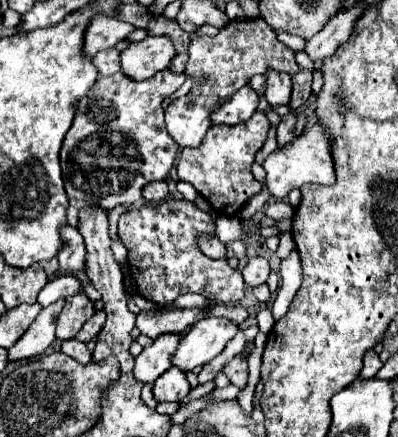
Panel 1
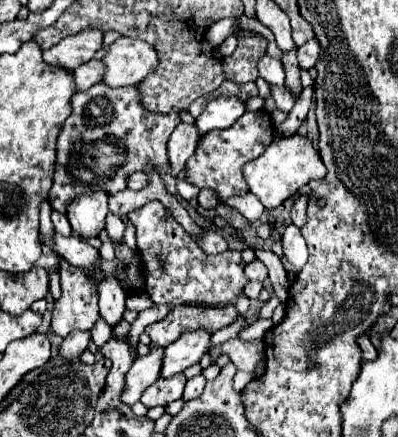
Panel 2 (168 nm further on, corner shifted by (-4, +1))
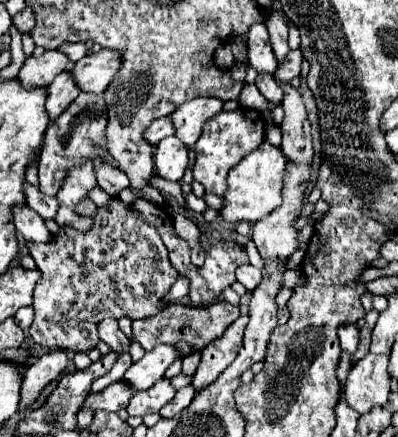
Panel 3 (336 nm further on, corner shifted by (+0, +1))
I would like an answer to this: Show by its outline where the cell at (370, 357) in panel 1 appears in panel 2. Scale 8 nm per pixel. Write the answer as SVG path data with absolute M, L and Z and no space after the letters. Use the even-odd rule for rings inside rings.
M369 337L359 339L359 343L361 343L361 351L363 351L363 361L373 361L373 359L377 359L377 347L369 341Z

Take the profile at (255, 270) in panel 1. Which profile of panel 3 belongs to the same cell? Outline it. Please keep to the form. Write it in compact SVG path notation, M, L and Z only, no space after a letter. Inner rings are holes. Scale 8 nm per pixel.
M241 265L241 267L237 267L237 281L241 285L245 285L247 291L253 291L257 287L257 283L261 281L261 269L253 267L253 265Z

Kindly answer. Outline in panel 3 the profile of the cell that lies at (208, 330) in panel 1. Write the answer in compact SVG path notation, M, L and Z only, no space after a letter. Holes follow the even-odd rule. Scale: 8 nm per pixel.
M157 345L151 353L145 353L143 359L133 363L121 377L127 385L131 385L135 391L145 391L153 387L165 373L165 369L179 359L181 355L177 353L175 347L171 345Z

